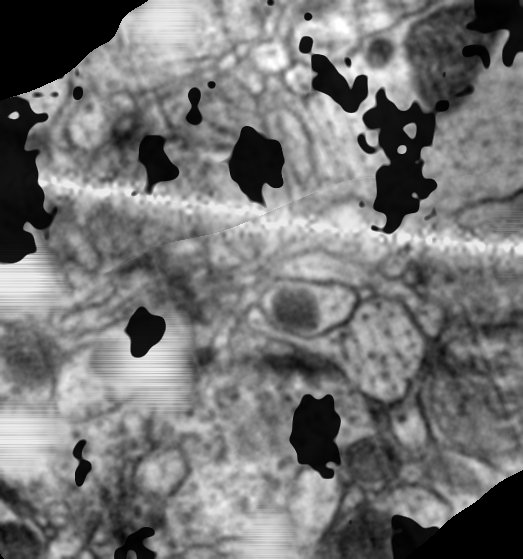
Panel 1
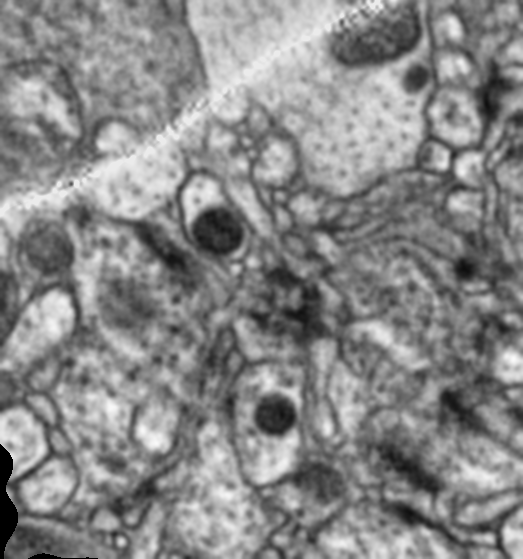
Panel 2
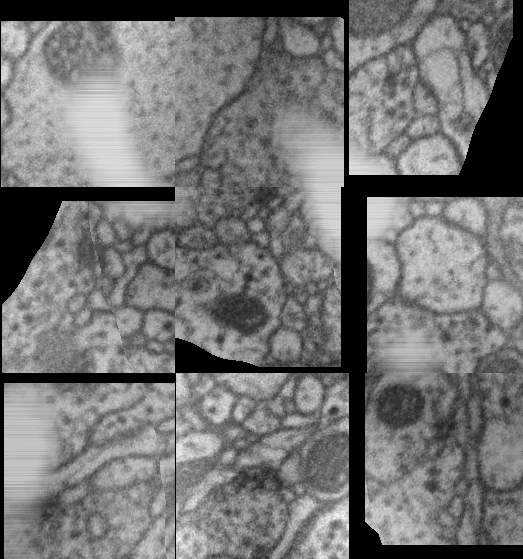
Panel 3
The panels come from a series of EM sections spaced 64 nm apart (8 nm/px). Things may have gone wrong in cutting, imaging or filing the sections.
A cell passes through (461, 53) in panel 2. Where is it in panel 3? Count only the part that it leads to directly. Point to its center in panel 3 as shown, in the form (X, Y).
(168, 249)

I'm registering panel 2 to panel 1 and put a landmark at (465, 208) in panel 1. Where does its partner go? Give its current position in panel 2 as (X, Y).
(201, 64)

